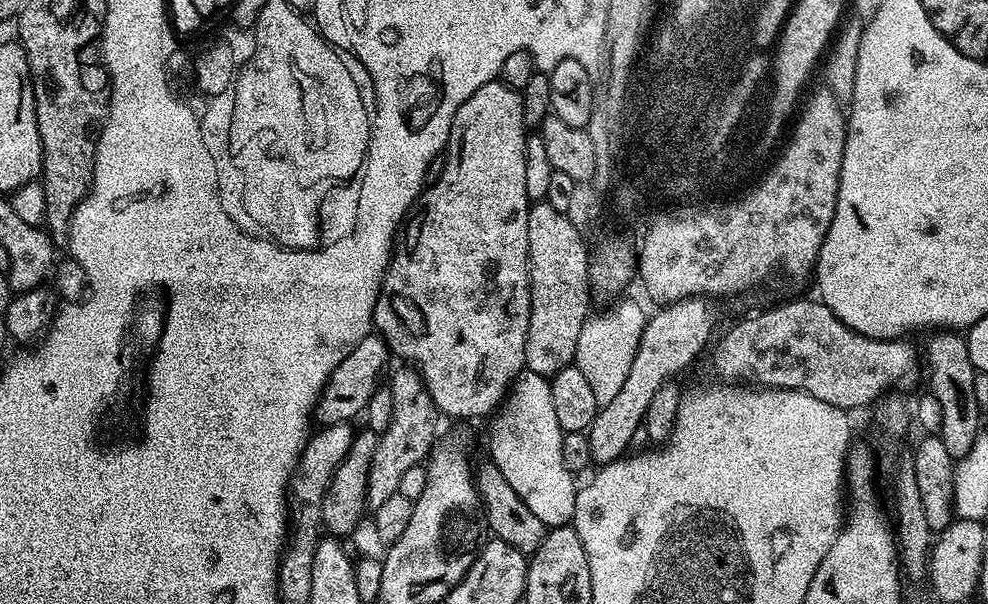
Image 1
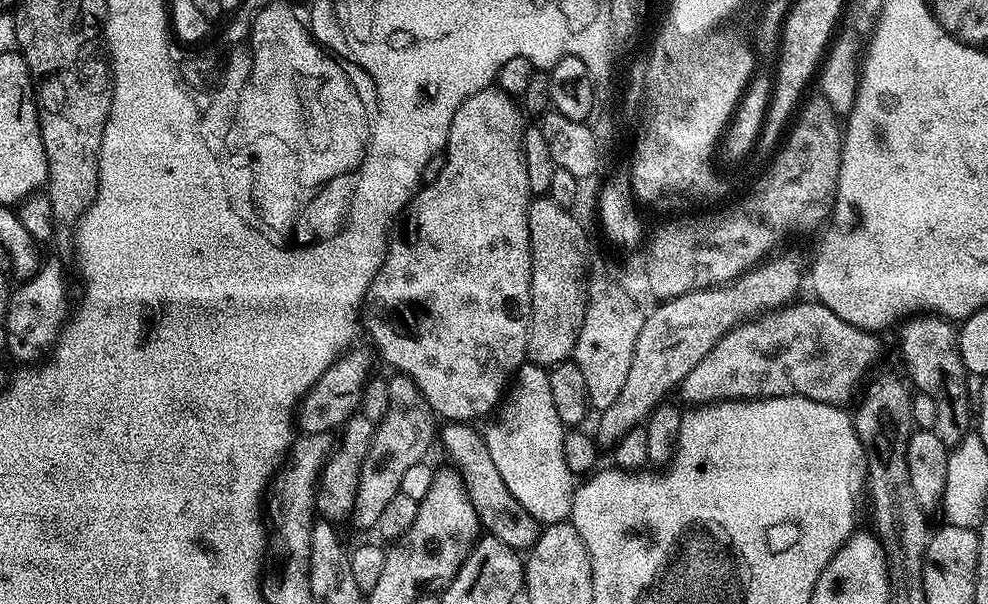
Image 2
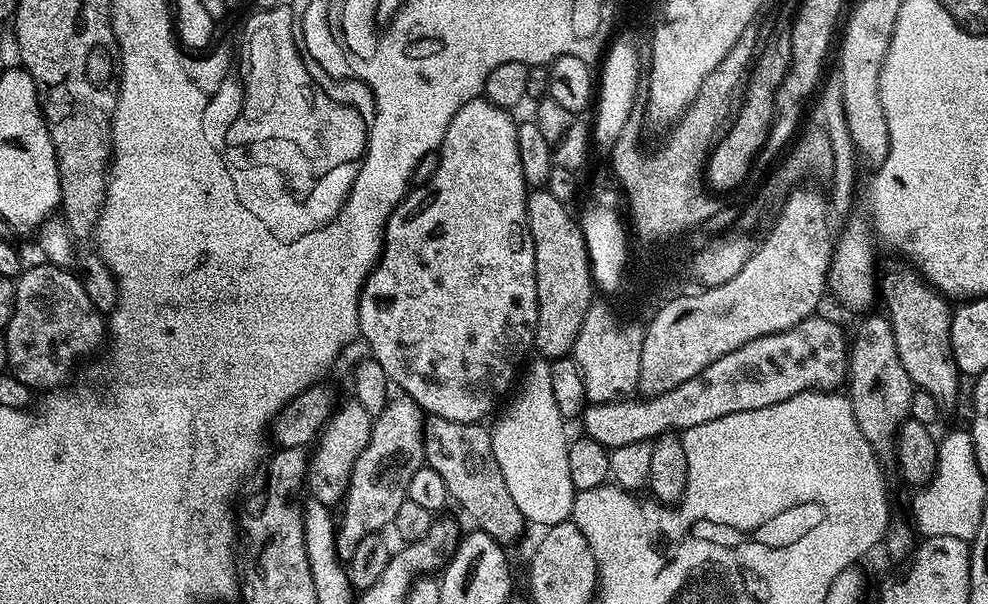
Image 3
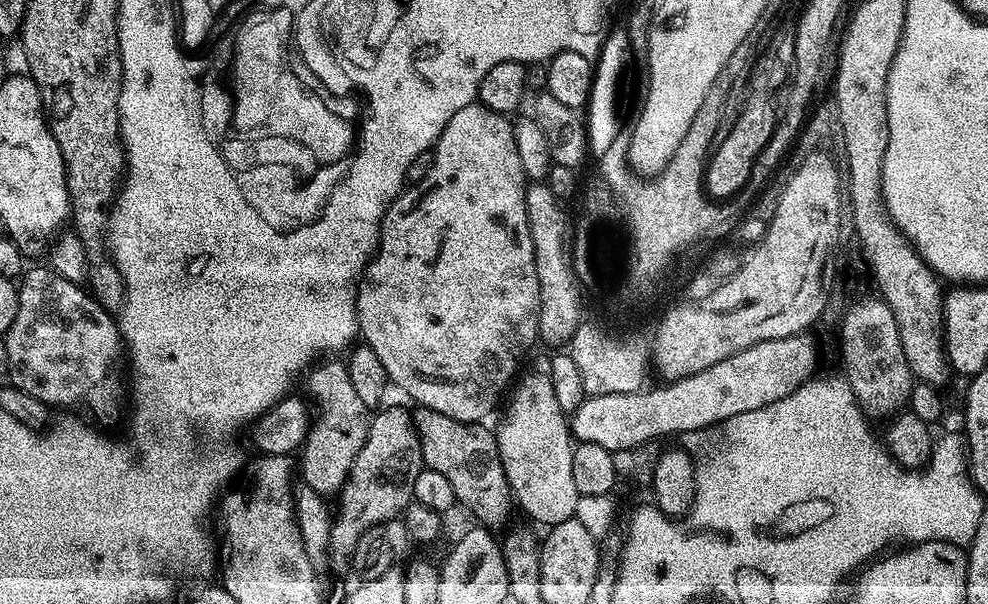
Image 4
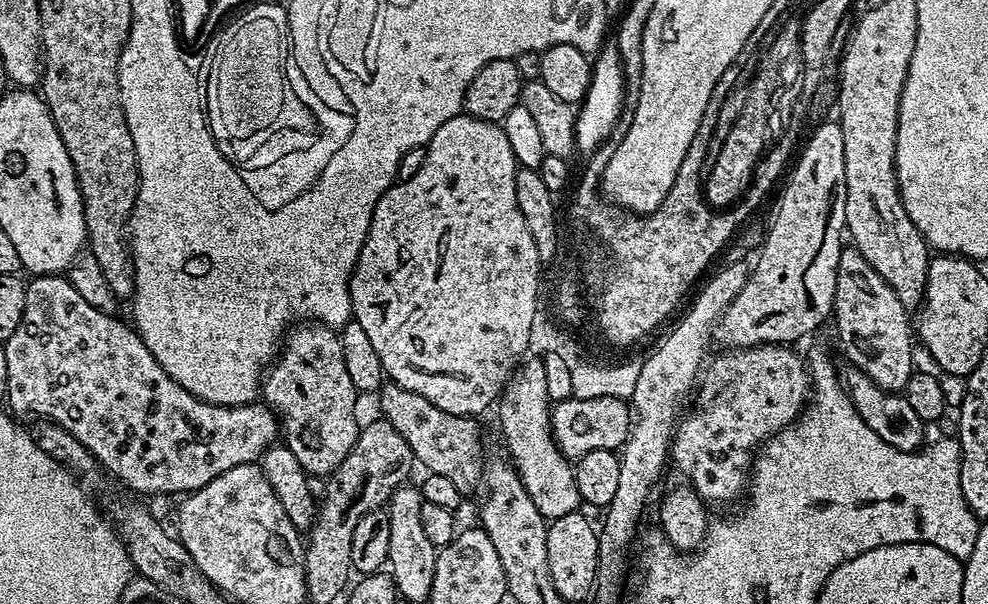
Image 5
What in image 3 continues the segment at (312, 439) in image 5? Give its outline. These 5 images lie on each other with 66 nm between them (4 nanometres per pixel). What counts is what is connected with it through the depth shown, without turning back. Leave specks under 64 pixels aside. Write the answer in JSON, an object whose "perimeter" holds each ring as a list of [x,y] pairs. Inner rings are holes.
{"perimeter":[[[348,398],[341,408],[339,405],[333,411],[308,458],[306,488],[307,491],[312,491],[309,492],[311,499],[329,506],[339,505],[343,501],[350,486],[354,462],[358,462],[358,454],[362,454],[362,450],[366,450],[366,442],[370,442],[373,419],[354,398]]]}

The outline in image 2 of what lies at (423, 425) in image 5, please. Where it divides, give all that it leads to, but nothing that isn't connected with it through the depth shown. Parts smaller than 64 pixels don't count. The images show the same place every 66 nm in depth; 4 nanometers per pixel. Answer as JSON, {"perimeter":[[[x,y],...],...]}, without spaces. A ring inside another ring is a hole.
{"perimeter":[[[448,422],[439,429],[438,444],[444,447],[449,462],[453,464],[451,467],[464,484],[466,494],[480,519],[481,529],[487,535],[498,538],[498,542],[506,542],[506,546],[531,550],[541,534],[541,525],[522,506],[522,502],[510,494],[506,482],[502,482],[502,474],[498,474],[498,466],[494,466],[494,458],[490,458],[483,431],[468,422]]]}

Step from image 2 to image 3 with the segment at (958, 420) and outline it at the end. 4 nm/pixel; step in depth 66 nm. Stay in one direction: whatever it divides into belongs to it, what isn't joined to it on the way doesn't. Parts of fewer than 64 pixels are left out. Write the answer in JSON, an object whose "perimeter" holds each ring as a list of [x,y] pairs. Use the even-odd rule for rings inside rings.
{"perimeter":[[[892,268],[885,276],[883,273],[878,280],[878,292],[888,307],[886,317],[892,324],[894,344],[898,346],[902,366],[906,366],[906,374],[910,374],[917,389],[928,392],[940,403],[941,413],[948,414],[956,408],[962,381],[950,342],[953,309],[948,308],[949,301],[912,268]]]}

